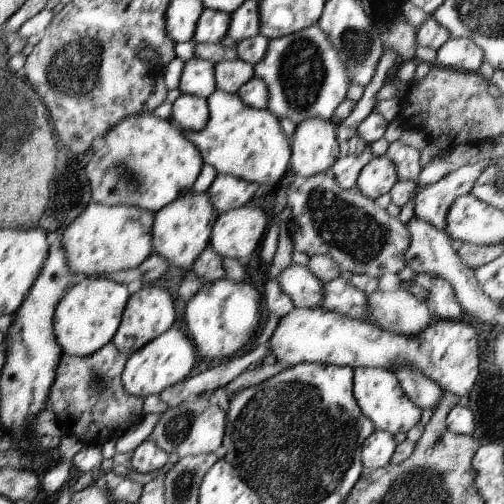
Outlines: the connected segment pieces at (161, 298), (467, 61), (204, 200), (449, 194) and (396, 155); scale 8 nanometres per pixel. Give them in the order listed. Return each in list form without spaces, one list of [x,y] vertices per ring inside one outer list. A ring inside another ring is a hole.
[[[148,284],[143,286],[135,293],[131,293],[128,304],[124,309],[120,326],[113,338],[116,348],[126,354],[131,355],[133,352],[140,350],[151,340],[164,334],[176,322],[176,312],[174,311],[174,302],[167,289]]]
[[[450,37],[437,50],[434,63],[450,69],[478,72],[484,56],[483,50],[470,38]]]
[[[186,192],[161,208],[153,222],[153,250],[168,264],[190,270],[194,260],[202,254],[210,242],[212,227],[218,218],[218,210],[212,206],[208,192]]]
[[[492,158],[492,160],[478,164],[465,164],[448,173],[438,182],[426,186],[416,195],[414,214],[420,220],[445,231],[446,216],[448,216],[448,210],[450,210],[454,200],[459,196],[470,194],[472,188],[476,186],[476,180],[482,174],[482,170],[494,162],[498,162],[498,158]]]
[[[399,140],[390,143],[385,155],[394,163],[398,180],[417,181],[423,169],[420,166],[420,151],[402,144]]]

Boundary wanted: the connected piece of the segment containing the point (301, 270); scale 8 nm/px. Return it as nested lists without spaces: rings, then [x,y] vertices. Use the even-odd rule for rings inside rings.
[[[290,264],[276,276],[280,288],[293,300],[295,307],[321,307],[322,285],[319,278],[307,267]]]

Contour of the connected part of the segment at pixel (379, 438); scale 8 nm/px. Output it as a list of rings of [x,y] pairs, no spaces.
[[[375,430],[365,440],[361,448],[361,460],[367,470],[377,469],[386,466],[391,462],[397,443],[392,433]]]

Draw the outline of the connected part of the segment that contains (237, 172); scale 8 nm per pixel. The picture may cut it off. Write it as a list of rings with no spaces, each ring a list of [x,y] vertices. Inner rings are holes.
[[[215,90],[208,98],[209,116],[208,124],[204,130],[197,133],[185,133],[188,140],[200,151],[203,162],[214,166],[219,174],[232,175],[236,178],[256,183],[258,185],[275,186],[291,171],[291,146],[288,138],[280,126],[279,119],[268,109],[256,109],[246,106],[238,94],[230,94],[222,90]]]

